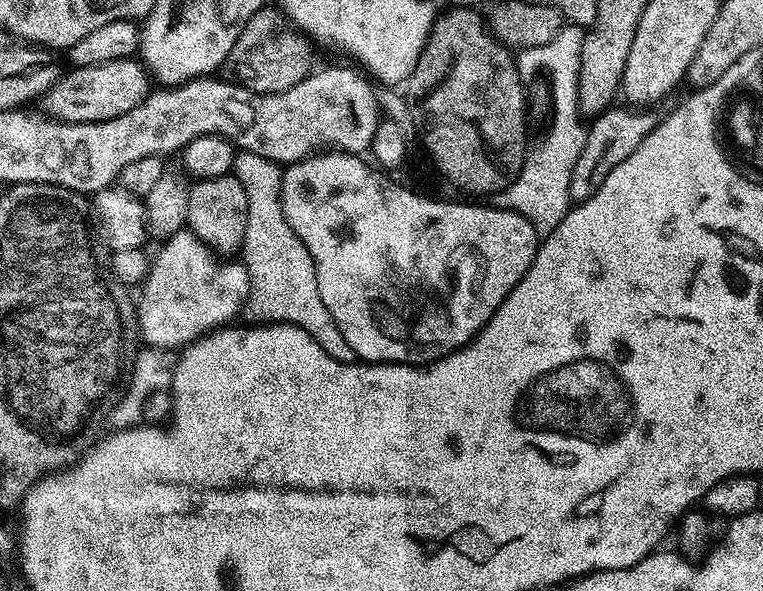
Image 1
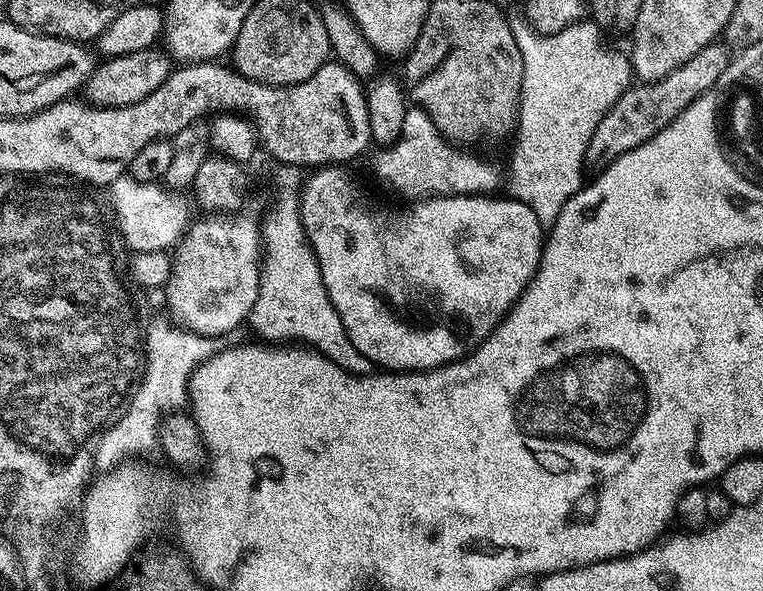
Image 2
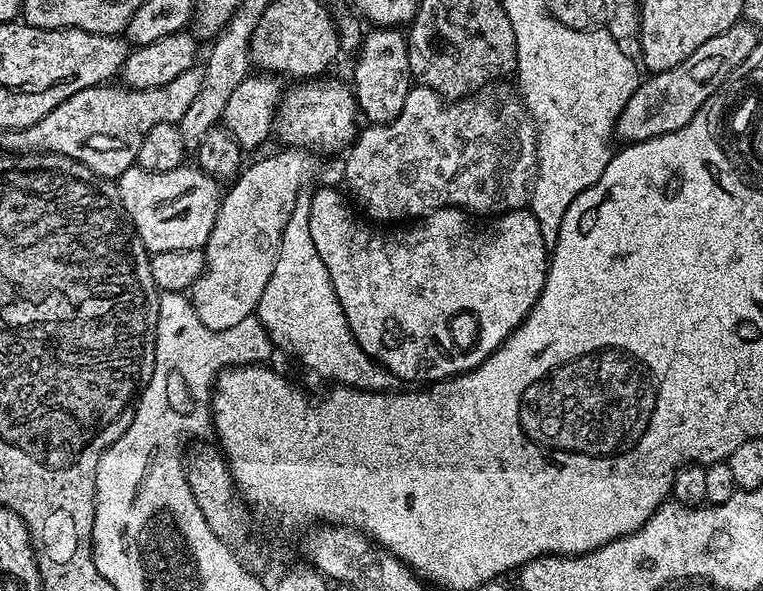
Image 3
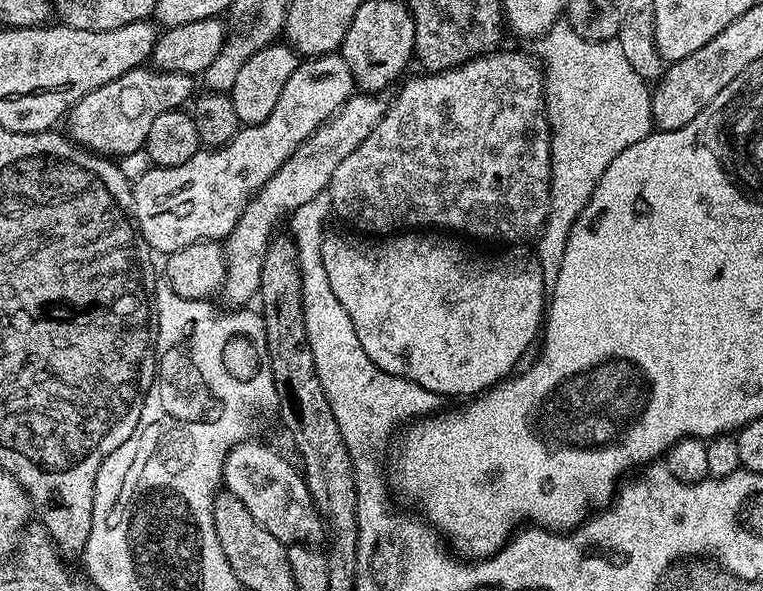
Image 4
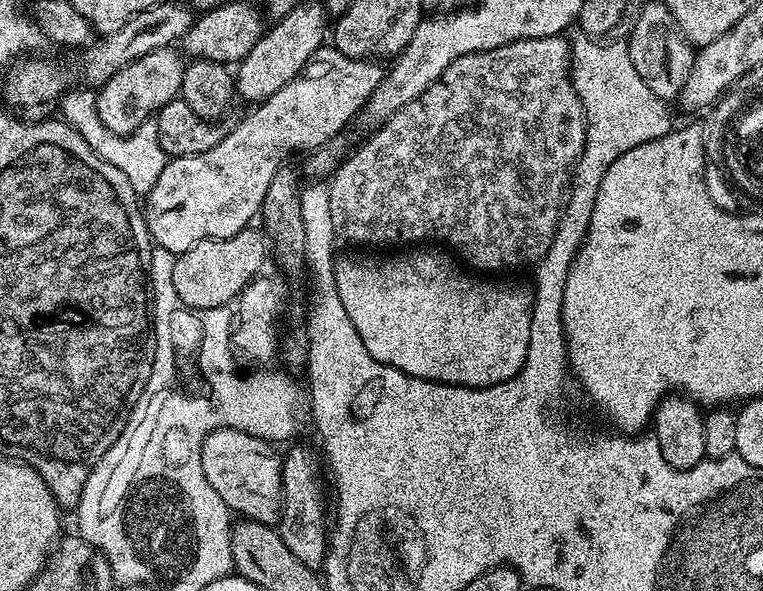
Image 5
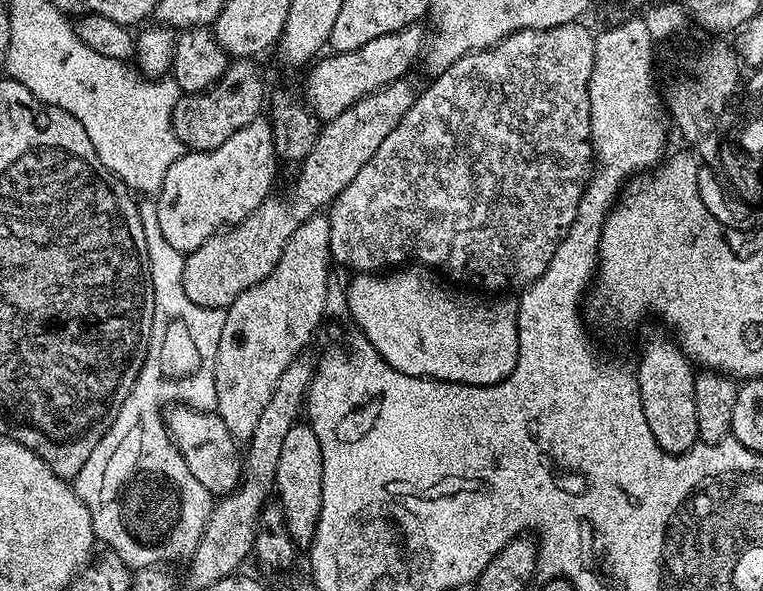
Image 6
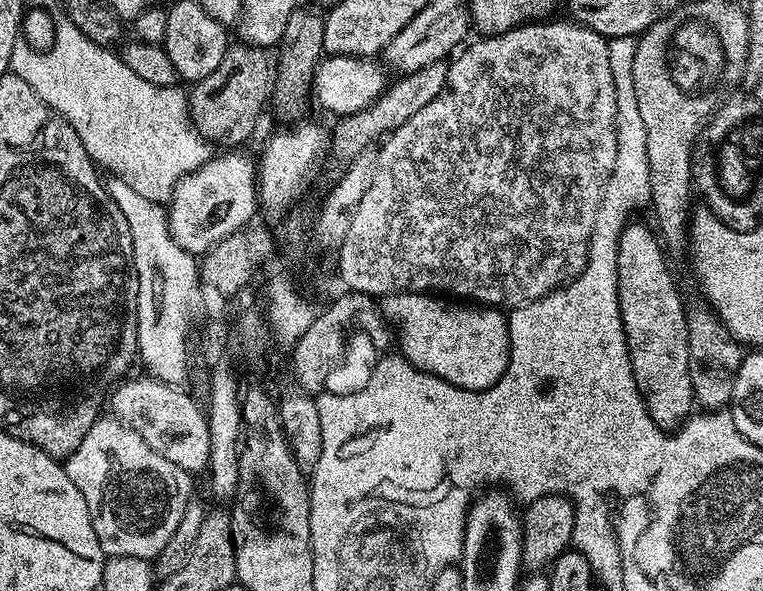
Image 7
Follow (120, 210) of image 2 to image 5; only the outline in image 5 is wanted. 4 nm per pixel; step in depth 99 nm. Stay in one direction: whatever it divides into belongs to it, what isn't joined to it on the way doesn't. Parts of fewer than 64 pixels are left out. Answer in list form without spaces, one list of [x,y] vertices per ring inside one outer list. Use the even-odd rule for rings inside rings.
[[[322,46],[309,58],[297,76],[286,82],[278,94],[270,94],[268,100],[257,103],[253,107],[256,109],[233,132],[225,134],[218,146],[202,154],[171,157],[142,204],[144,221],[148,223],[148,233],[155,247],[179,254],[203,240],[230,238],[249,227],[257,219],[274,174],[278,174],[278,170],[287,161],[284,159],[295,148],[304,153],[323,149],[327,140],[334,139],[361,113],[370,94],[374,94],[374,90],[384,80],[385,69],[376,64],[379,63],[375,59],[350,58],[335,46]]]

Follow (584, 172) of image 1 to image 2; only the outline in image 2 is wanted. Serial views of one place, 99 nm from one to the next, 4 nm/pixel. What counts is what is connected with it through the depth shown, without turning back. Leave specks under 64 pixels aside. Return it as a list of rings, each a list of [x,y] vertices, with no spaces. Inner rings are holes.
[[[710,43],[698,54],[694,54],[694,58],[690,58],[690,62],[686,62],[682,66],[678,66],[678,70],[666,74],[666,78],[640,82],[635,86],[628,87],[618,98],[618,102],[614,102],[614,106],[610,106],[610,110],[602,118],[602,122],[598,122],[598,126],[595,128],[594,135],[590,138],[590,146],[586,146],[585,173],[605,172],[613,162],[622,158],[622,154],[626,154],[630,150],[642,146],[642,142],[654,138],[654,134],[658,134],[658,130],[670,126],[670,122],[674,122],[674,118],[678,118],[678,114],[682,114],[682,110],[686,110],[686,106],[690,106],[690,102],[694,102],[702,94],[706,94],[716,87],[718,74],[722,74],[722,70],[726,70],[730,59],[729,51],[728,53],[726,51],[728,50],[723,43]]]

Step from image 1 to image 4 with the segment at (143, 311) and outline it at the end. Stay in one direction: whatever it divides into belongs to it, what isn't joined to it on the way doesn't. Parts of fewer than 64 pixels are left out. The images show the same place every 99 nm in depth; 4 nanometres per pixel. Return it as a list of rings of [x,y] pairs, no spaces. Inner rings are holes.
[[[354,94],[344,105],[336,111],[331,118],[319,128],[290,158],[279,168],[258,190],[258,194],[246,206],[246,210],[240,215],[240,220],[230,230],[230,234],[224,237],[222,247],[224,261],[226,262],[226,274],[224,275],[224,287],[222,297],[228,306],[244,306],[257,299],[260,291],[260,279],[262,278],[262,262],[266,262],[266,250],[270,246],[272,237],[277,235],[280,219],[291,217],[298,206],[310,202],[314,194],[322,194],[326,191],[332,180],[334,170],[338,170],[338,162],[354,154],[362,142],[382,122],[386,107],[385,97],[380,94]]]

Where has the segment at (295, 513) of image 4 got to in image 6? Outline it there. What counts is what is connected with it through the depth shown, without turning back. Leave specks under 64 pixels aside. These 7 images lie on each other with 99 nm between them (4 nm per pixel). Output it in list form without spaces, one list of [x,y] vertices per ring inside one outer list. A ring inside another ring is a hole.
[[[172,406],[167,409],[166,423],[172,443],[179,448],[182,458],[186,458],[186,466],[190,466],[190,474],[194,474],[213,497],[230,495],[242,479],[242,448],[223,424],[222,417],[215,411]]]

